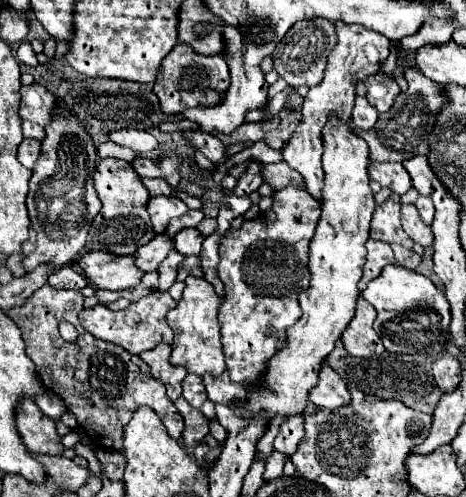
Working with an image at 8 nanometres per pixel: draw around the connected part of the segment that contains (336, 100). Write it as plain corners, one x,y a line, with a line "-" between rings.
336,23
336,35
338,35
338,45
328,57
326,73
320,85
312,87
304,99
302,105
302,121
296,127
296,131
290,135
282,155
284,161
296,169
304,181
306,181
306,191
320,201
320,191
322,191
322,131
330,119
330,113
334,113
338,119
344,123
350,121
352,105
354,105
354,85
360,79
370,77
370,69
378,67
378,63
384,63
390,55
390,39
384,35
378,35
374,31
366,31
366,27
358,25
346,25
346,23

